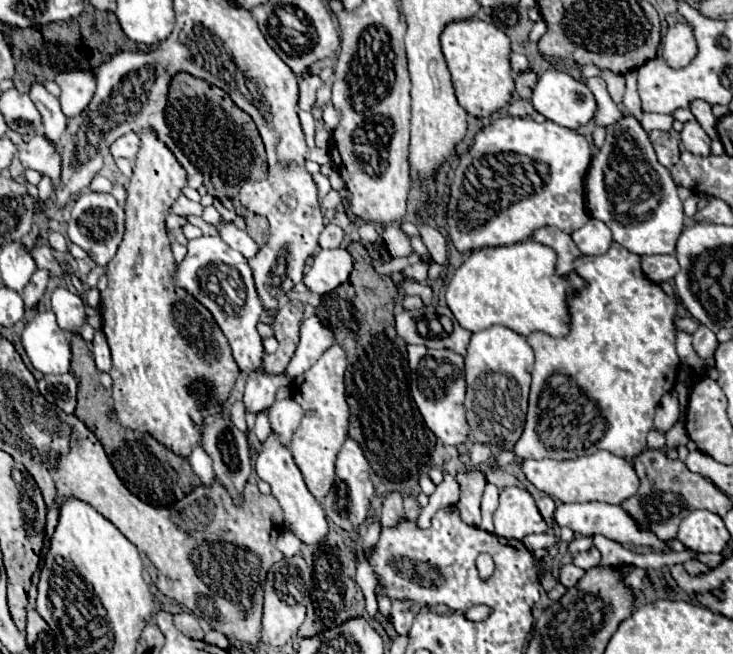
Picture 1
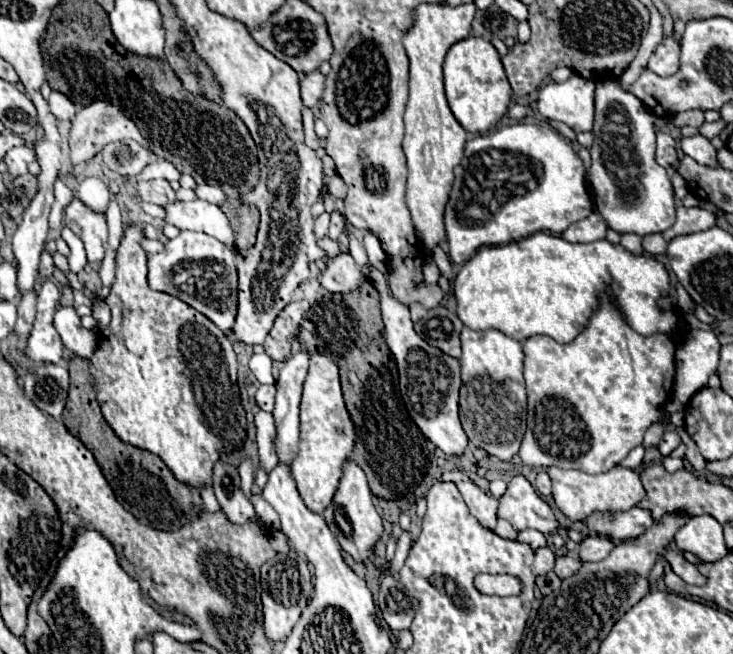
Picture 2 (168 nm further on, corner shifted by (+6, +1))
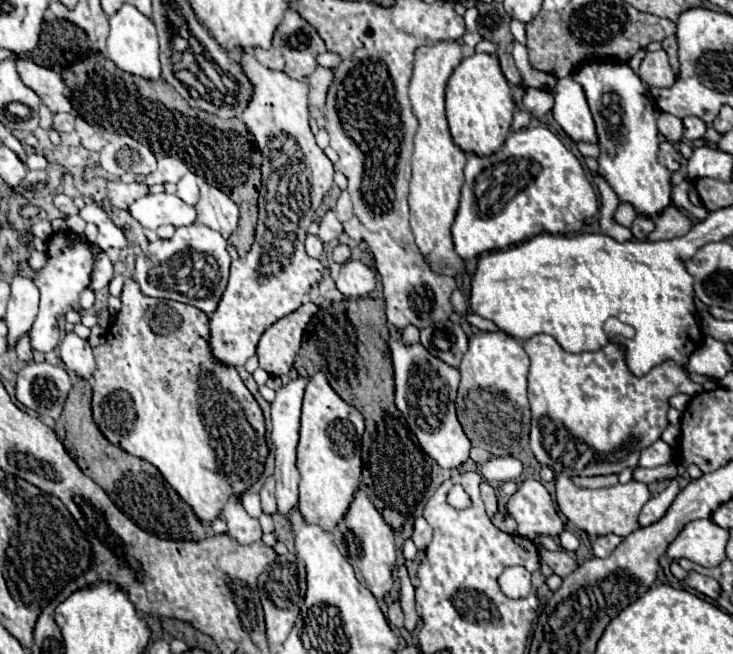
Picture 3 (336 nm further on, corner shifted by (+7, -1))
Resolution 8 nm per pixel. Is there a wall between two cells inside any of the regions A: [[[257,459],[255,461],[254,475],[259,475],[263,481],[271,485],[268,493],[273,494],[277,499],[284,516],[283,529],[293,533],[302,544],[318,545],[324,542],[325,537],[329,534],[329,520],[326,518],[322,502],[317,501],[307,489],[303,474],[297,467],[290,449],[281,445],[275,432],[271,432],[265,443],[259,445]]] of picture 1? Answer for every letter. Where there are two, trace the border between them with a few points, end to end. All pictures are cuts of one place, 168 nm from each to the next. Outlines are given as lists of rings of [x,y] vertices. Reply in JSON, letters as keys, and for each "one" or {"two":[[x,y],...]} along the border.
{"A":"one"}

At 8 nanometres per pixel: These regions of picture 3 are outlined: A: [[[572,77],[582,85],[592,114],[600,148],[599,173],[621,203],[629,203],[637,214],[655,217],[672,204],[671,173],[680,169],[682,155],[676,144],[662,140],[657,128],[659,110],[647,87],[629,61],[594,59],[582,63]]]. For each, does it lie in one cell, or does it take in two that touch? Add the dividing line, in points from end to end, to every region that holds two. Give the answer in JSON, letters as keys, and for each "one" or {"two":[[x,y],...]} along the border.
{"A":{"two":[[662,140],[658,145],[657,160],[671,172]]}}

